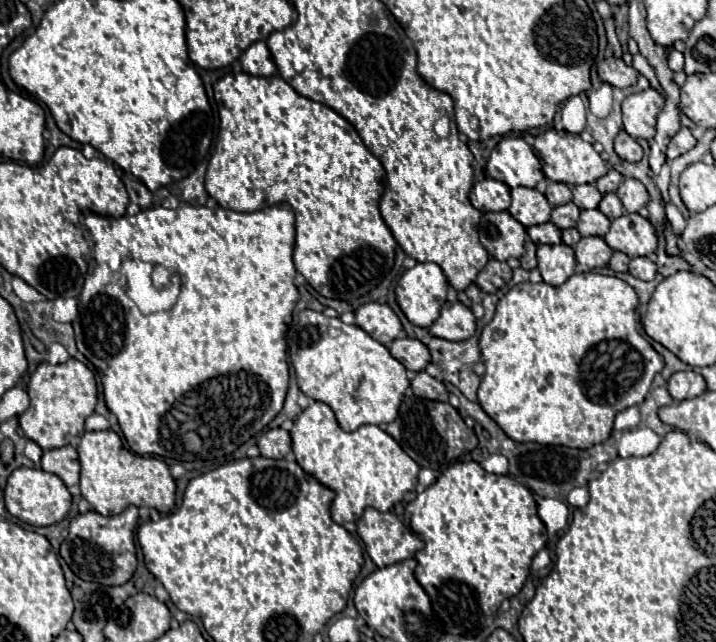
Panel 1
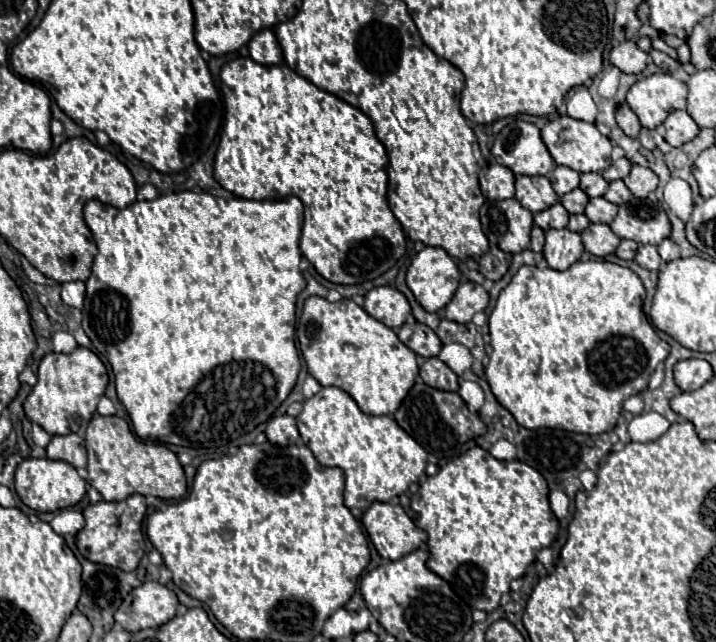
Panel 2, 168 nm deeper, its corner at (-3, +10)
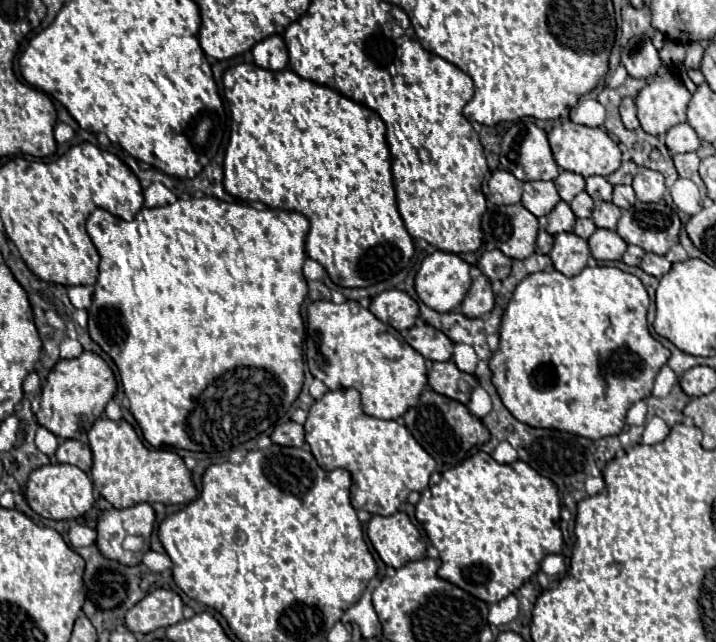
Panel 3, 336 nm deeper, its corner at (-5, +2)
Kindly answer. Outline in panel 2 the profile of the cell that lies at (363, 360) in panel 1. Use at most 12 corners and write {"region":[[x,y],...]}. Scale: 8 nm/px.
{"region":[[304,302],[308,372],[394,414],[416,352],[356,302]]}

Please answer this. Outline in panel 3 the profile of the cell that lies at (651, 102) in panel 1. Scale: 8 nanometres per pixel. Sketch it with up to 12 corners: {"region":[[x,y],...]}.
{"region":[[660,72],[634,98],[640,126],[660,136],[686,122],[692,94]]}

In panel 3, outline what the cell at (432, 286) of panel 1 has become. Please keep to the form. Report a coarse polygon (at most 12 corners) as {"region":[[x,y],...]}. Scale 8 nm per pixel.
{"region":[[436,250],[422,262],[416,294],[452,312],[472,284],[460,256]]}

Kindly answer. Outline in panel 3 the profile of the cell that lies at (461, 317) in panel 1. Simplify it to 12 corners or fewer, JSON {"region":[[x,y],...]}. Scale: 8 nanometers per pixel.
{"region":[[480,274],[462,302],[462,314],[478,318],[494,308],[490,282]]}

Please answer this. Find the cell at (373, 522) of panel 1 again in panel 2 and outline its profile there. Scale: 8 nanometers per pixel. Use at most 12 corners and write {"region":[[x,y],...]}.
{"region":[[372,502],[362,524],[398,560],[428,538],[400,504]]}

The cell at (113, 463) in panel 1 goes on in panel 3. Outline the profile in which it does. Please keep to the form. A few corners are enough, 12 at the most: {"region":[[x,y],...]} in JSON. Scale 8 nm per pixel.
{"region":[[126,420],[88,432],[94,488],[114,508],[188,504],[176,452],[148,450]]}

